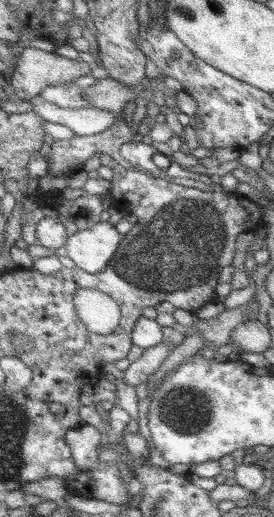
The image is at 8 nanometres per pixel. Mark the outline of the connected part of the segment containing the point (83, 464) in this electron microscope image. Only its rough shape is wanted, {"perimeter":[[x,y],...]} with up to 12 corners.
{"perimeter":[[86,424],[64,440],[78,470],[99,460],[99,428]]}

